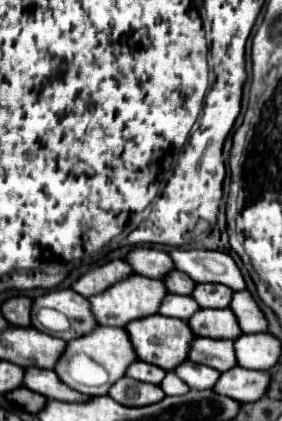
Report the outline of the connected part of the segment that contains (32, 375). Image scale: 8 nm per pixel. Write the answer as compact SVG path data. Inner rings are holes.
M24 368L24 386L32 392L46 396L48 400L64 400L64 402L82 402L90 396L84 396L76 390L70 390L52 370L42 368Z

